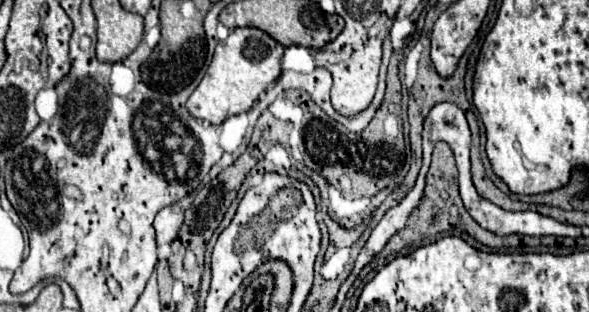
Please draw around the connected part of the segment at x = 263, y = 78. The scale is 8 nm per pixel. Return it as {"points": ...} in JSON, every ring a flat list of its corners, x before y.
{"points":[[235,28,229,32,227,40,219,42,207,74,187,100,187,110,191,116,207,120,211,124,221,124,233,114,247,112,269,82,277,80,281,74,279,60,283,56,283,46,275,42,269,34,259,28]]}

